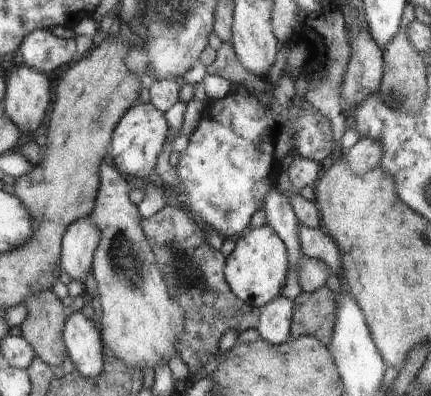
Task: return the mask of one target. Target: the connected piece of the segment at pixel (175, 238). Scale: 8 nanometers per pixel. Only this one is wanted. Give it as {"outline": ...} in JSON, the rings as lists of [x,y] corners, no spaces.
{"outline":[[[170,202],[151,218],[141,218],[141,228],[154,252],[156,266],[162,274],[168,294],[184,312],[182,335],[176,350],[194,377],[216,361],[221,338],[228,330],[243,333],[258,326],[260,309],[247,305],[228,287],[223,272],[225,257],[206,241],[204,226]]]}

